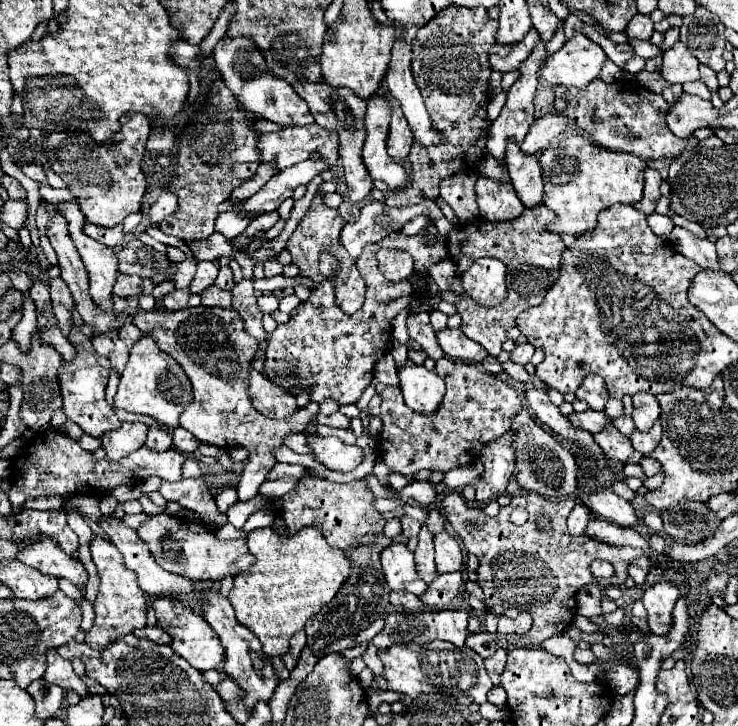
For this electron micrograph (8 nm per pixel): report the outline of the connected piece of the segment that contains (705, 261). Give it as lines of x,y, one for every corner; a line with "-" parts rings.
674,227
672,233
670,233
670,241
672,241
672,245
674,245
674,249
678,253
682,253
688,259
692,259
702,269
722,271
718,267
718,253
716,253
716,247
714,247
712,241
698,239
684,227

